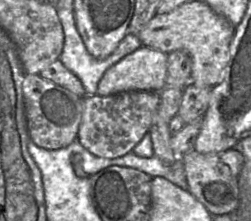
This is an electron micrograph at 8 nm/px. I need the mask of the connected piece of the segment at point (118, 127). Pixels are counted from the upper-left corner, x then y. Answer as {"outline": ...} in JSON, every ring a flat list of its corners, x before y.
{"outline":[[127,91,109,96,91,95,83,99,77,140,98,157,118,158,131,151,149,132,160,103,159,92]]}

